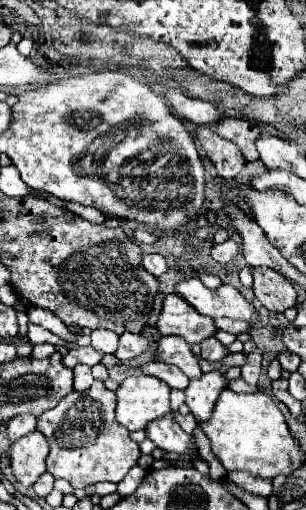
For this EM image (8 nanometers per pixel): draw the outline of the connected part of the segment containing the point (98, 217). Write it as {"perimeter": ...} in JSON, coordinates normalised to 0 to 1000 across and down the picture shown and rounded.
{"perimeter":[[[209,394],[209,406],[222,410],[222,414],[242,414],[248,422],[268,422],[275,429],[288,429],[294,437],[340,437],[340,422],[333,422],[333,414],[320,414],[320,410],[294,410],[294,406],[268,406],[268,402],[248,402],[248,398],[229,398],[229,394]]]}

